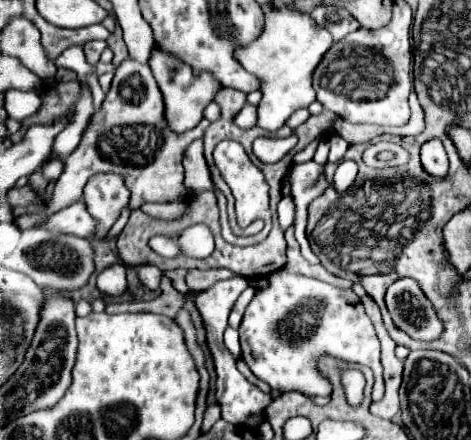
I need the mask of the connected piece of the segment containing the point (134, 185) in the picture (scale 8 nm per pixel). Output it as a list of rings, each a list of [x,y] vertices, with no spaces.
[[[127,58],[115,70],[115,78],[111,82],[111,90],[107,92],[101,110],[97,110],[87,128],[83,130],[79,146],[65,158],[63,174],[59,176],[55,190],[45,206],[37,214],[23,214],[17,218],[17,226],[21,230],[33,228],[37,220],[53,214],[83,196],[83,188],[95,174],[113,172],[121,174],[125,186],[133,192],[129,208],[135,210],[143,202],[179,202],[187,198],[187,188],[183,184],[183,166],[181,156],[185,148],[201,138],[209,126],[209,120],[201,120],[197,128],[189,132],[189,136],[173,136],[163,120],[163,96],[157,88],[157,82],[151,74],[151,68],[145,64],[135,64],[135,60]]]

